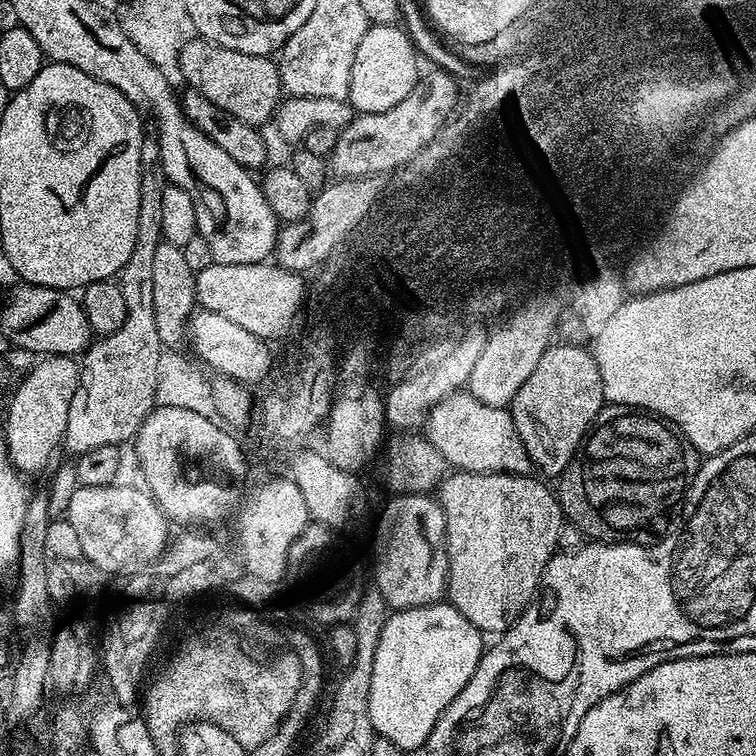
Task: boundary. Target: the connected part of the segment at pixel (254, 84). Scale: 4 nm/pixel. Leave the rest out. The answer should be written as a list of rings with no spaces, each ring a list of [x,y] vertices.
[[[203,38],[186,42],[181,51],[179,66],[183,83],[202,98],[210,98],[214,106],[226,110],[233,120],[241,120],[253,126],[261,126],[273,119],[282,99],[280,69],[272,56],[242,54],[218,46]]]

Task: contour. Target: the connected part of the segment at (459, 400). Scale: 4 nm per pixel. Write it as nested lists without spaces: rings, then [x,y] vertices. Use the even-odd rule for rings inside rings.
[[[467,390],[452,392],[433,405],[427,411],[422,432],[453,469],[462,472],[510,472],[514,476],[523,476],[533,471],[532,459],[526,454],[526,446],[522,446],[522,438],[518,436],[511,411],[508,408],[490,406],[474,398]]]

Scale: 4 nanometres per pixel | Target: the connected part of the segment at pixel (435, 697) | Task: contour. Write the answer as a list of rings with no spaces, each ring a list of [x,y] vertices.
[[[437,602],[421,608],[401,608],[393,611],[382,626],[382,638],[378,638],[378,650],[374,650],[370,670],[370,694],[368,709],[370,722],[376,736],[394,742],[406,754],[423,749],[430,738],[430,730],[438,718],[462,694],[462,686],[470,682],[478,662],[486,651],[485,633],[478,631],[450,603]]]

